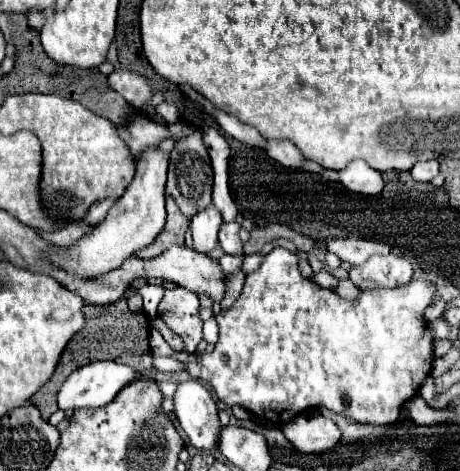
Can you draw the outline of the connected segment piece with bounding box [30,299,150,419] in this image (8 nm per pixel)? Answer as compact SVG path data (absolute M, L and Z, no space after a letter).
M126 299L118 301L114 305L106 305L106 307L96 307L96 305L84 305L84 327L68 341L54 375L50 377L50 381L30 397L30 403L34 407L40 409L42 419L48 419L56 409L56 393L62 387L62 381L78 367L88 365L92 361L112 361L118 359L124 353L132 353L132 355L144 355L150 351L148 345L148 337L150 337L150 319L146 313L134 313L128 309Z

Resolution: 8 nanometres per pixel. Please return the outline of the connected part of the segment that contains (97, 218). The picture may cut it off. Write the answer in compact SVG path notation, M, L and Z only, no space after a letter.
M102 199L102 201L94 203L94 205L90 207L90 213L86 215L86 221L84 221L84 223L90 223L90 225L102 223L102 221L106 219L108 211L116 205L116 201L118 201L118 199Z

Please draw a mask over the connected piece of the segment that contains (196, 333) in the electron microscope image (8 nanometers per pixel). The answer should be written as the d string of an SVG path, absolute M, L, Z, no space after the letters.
M168 289L158 305L160 319L184 341L184 353L194 353L202 339L202 319L198 315L198 295L184 289Z

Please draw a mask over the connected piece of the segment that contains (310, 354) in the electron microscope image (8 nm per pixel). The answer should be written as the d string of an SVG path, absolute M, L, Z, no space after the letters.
M274 247L262 261L262 265L246 275L246 283L244 289L240 293L240 297L234 301L234 305L222 313L218 313L218 327L220 327L220 337L214 345L214 351L208 353L196 353L196 359L186 363L186 371L192 377L204 379L212 385L214 393L218 395L218 399L226 405L240 405L246 411L250 411L256 417L264 417L276 425L286 425L288 421L292 421L296 415L300 415L304 409L310 407L326 407L332 413L344 415L354 423L376 423L376 425L388 425L388 423L396 423L398 415L400 415L400 407L410 401L412 397L418 395L424 379L430 375L432 371L432 363L434 363L434 337L432 337L432 329L428 327L428 321L424 319L424 311L428 305L432 305L434 295L438 291L438 285L432 281L410 281L408 285L402 287L394 287L394 289L364 289L360 291L360 295L356 299L344 299L340 297L334 289L324 289L318 283L314 283L312 279L306 279L300 275L298 271L298 259L282 247Z

